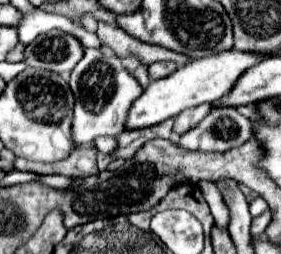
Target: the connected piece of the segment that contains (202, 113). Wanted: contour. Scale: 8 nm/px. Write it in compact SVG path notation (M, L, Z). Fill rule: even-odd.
M204 103L204 105L198 105L194 109L182 111L174 119L174 135L182 135L182 133L186 133L186 129L192 129L194 125L198 125L198 121L202 121L202 117L206 117L206 113L210 113L210 109L212 109L212 105Z

